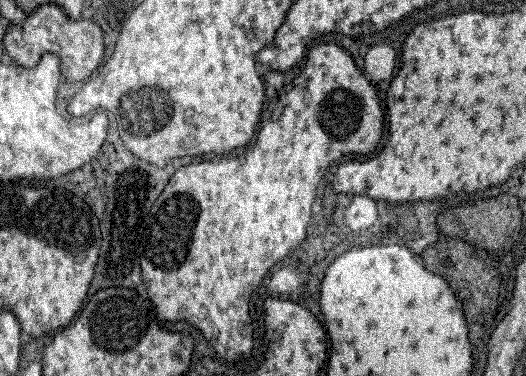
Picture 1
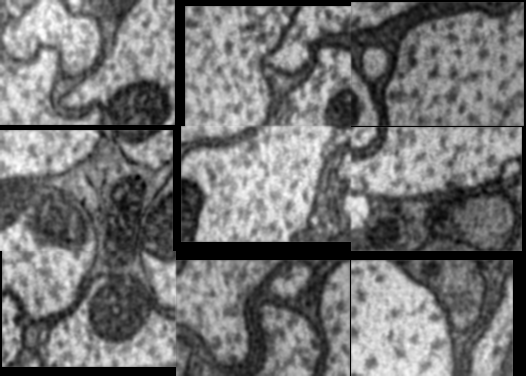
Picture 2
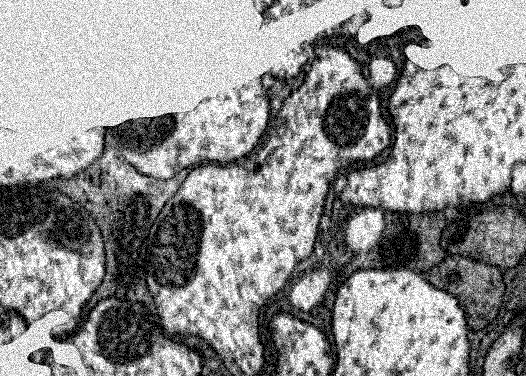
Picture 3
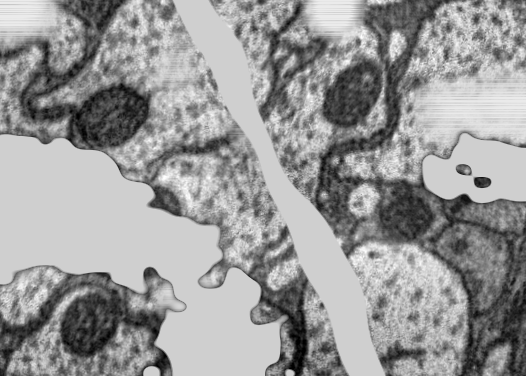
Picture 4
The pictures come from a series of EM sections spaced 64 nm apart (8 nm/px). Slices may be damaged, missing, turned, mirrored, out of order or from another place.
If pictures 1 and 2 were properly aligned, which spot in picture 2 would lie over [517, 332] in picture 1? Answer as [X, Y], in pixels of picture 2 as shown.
[504, 341]

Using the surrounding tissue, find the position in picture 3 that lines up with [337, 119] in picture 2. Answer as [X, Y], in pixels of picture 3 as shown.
[336, 128]

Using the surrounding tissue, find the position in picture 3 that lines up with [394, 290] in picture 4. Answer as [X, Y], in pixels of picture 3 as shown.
[387, 316]

